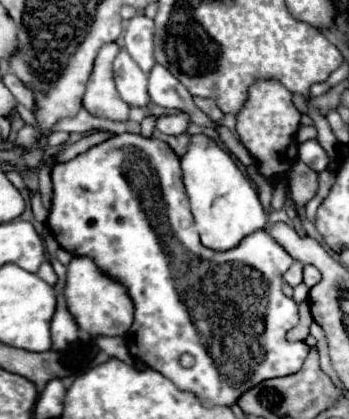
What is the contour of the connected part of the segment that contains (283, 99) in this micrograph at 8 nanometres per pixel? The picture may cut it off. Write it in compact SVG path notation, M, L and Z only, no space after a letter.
M257 81L249 89L249 99L237 117L237 133L243 145L259 161L259 171L275 181L287 175L289 167L297 161L297 129L301 113L291 101L291 93L279 81Z

